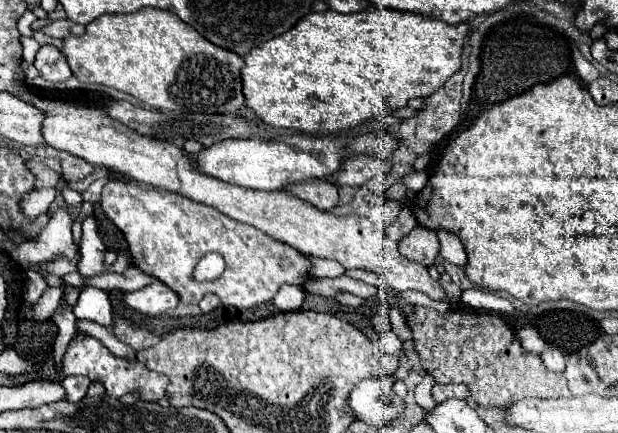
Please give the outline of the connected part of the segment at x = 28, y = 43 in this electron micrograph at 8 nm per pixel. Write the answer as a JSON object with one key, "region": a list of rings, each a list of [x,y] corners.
{"region":[[[26,36],[20,38],[20,44],[22,44],[22,48],[24,48],[24,62],[32,64],[32,62],[34,62],[34,56],[36,56],[36,52],[38,52],[38,48],[40,48],[40,44],[38,44],[34,38],[26,38]]]}

